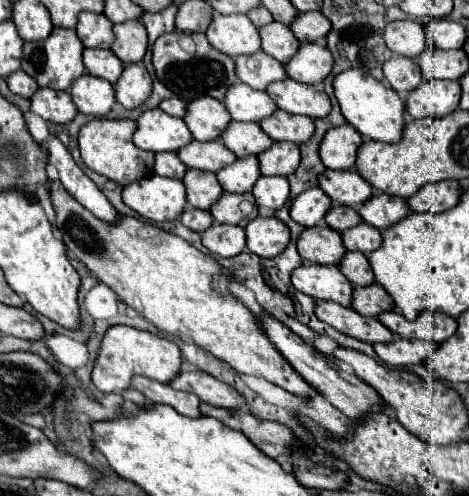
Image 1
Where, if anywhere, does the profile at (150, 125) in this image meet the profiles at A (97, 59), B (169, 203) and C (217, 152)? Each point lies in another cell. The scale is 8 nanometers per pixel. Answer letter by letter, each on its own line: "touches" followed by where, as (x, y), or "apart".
A: apart
B: apart
C: touches (184, 145)

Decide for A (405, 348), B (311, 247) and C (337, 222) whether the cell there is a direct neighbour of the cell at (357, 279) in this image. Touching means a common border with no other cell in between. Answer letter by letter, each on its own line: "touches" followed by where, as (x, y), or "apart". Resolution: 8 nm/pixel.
A: apart
B: touches (342, 257)
C: apart

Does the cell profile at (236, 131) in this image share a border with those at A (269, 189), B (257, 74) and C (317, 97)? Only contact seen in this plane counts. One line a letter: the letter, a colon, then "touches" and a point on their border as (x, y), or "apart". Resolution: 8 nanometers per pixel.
A: apart
B: apart
C: apart

